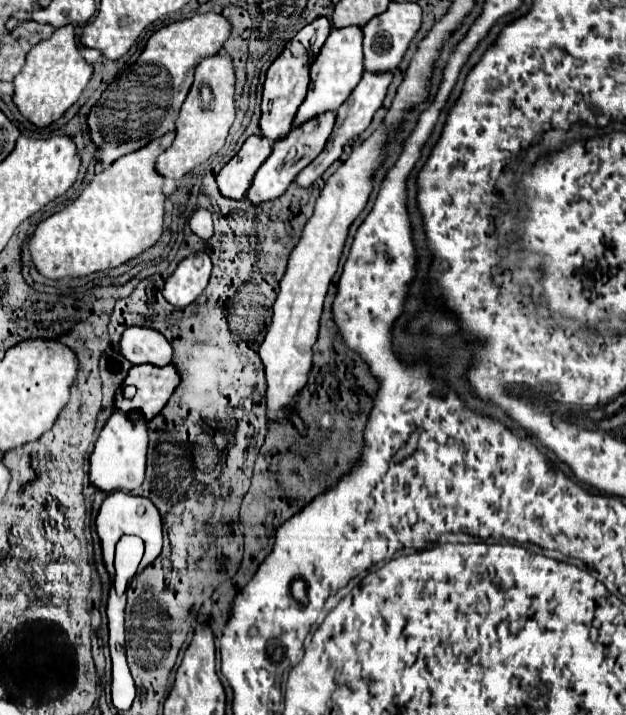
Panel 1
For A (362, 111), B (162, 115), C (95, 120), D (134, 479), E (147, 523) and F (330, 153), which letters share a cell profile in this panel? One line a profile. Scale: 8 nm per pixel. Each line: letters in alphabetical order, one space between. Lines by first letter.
A F
B C
D
E

